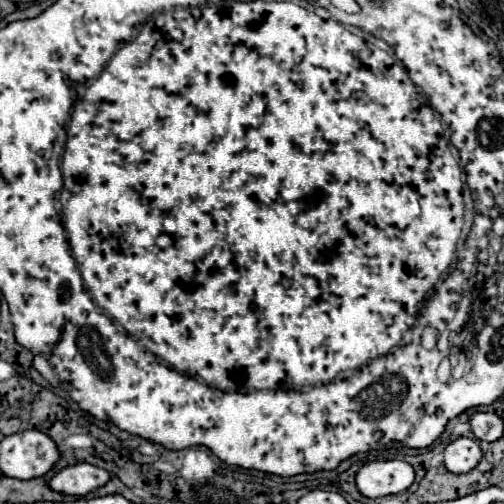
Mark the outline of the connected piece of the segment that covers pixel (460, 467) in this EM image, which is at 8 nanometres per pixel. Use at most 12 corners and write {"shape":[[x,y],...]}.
{"shape":[[460,437],[444,449],[452,473],[468,473],[482,459],[478,441]]}

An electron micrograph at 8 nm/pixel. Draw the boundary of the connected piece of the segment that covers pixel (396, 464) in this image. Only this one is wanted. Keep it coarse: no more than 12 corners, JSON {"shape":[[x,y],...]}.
{"shape":[[370,461],[356,473],[364,497],[406,491],[414,469],[406,461]]}

